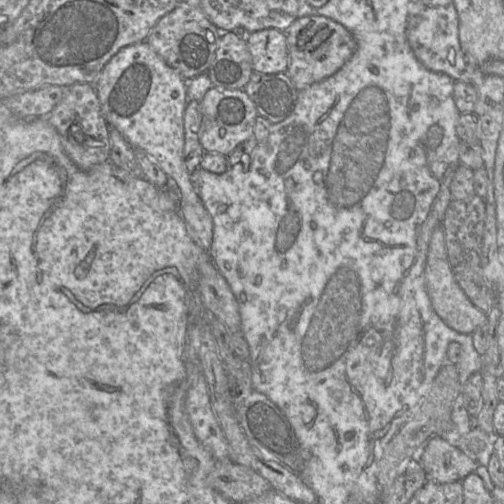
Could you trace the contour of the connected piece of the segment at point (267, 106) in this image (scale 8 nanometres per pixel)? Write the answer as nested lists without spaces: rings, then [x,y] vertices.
[[[254,71],[243,91],[254,103],[258,115],[272,124],[289,116],[299,92],[286,73],[263,74]]]

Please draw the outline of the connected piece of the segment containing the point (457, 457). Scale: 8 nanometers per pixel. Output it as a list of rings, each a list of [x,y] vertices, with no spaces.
[[[432,436],[423,444],[418,459],[428,478],[442,484],[462,481],[480,465],[440,436]]]

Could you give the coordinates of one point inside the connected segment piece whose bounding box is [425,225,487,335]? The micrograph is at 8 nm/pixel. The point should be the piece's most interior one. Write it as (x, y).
(449, 301)

